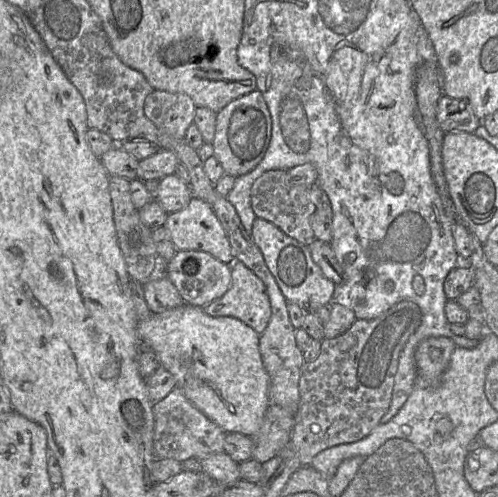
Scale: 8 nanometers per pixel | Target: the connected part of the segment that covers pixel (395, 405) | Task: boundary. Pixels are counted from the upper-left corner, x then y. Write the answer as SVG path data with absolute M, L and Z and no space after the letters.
M408 341L406 347L400 354L391 403L388 411L380 420L382 424L389 422L398 413L412 393L417 377L415 362L415 351L418 347L417 343L416 341Z

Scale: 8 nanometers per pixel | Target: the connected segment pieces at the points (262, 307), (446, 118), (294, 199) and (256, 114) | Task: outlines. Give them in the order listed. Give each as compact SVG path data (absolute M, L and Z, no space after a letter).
M239 261L231 265L231 286L227 292L202 309L212 317L236 318L258 335L263 333L271 316L264 283Z
M442 95L437 106L437 122L444 133L464 131L474 133L482 124L465 99Z
M269 170L258 177L251 187L251 207L257 218L264 219L287 236L308 246L314 239L311 215L315 206L310 200L311 186L292 186L288 182L288 170Z
M259 90L231 101L216 116L213 156L221 164L224 174L234 178L247 174L263 159L272 133L272 120L267 104Z

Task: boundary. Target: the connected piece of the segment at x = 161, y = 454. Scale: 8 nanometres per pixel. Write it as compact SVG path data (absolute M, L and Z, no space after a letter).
M175 387L165 398L153 404L153 414L155 460L172 458L182 463L190 458L201 460L213 454L224 452L227 433L197 409L180 388Z

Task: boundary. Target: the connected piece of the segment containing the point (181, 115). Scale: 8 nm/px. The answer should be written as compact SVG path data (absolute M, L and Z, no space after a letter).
M153 90L145 99L144 114L161 131L176 139L185 139L188 127L194 123L196 105L184 93L171 93L162 90Z

